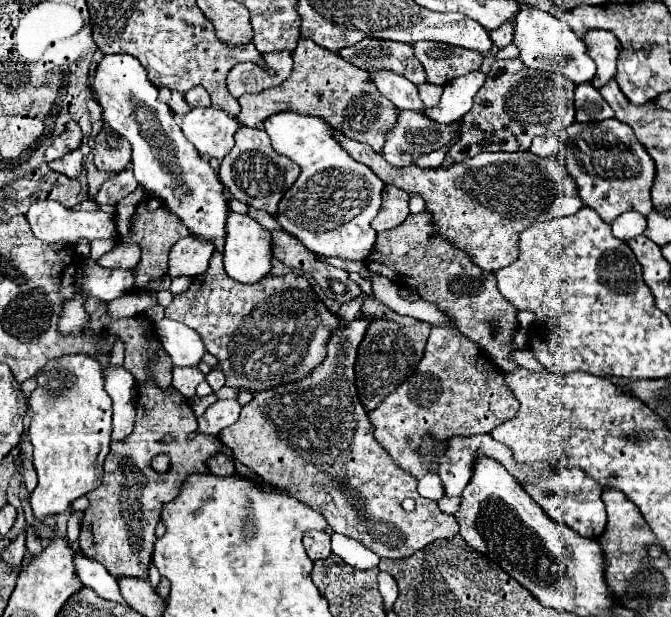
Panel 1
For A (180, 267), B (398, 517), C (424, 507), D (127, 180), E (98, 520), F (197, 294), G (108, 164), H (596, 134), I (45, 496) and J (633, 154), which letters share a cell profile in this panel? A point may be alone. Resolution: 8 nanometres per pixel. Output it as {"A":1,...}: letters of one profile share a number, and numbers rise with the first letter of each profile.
{"A":1,"B":2,"C":2,"D":3,"E":4,"F":5,"G":6,"H":7,"I":8,"J":7}

